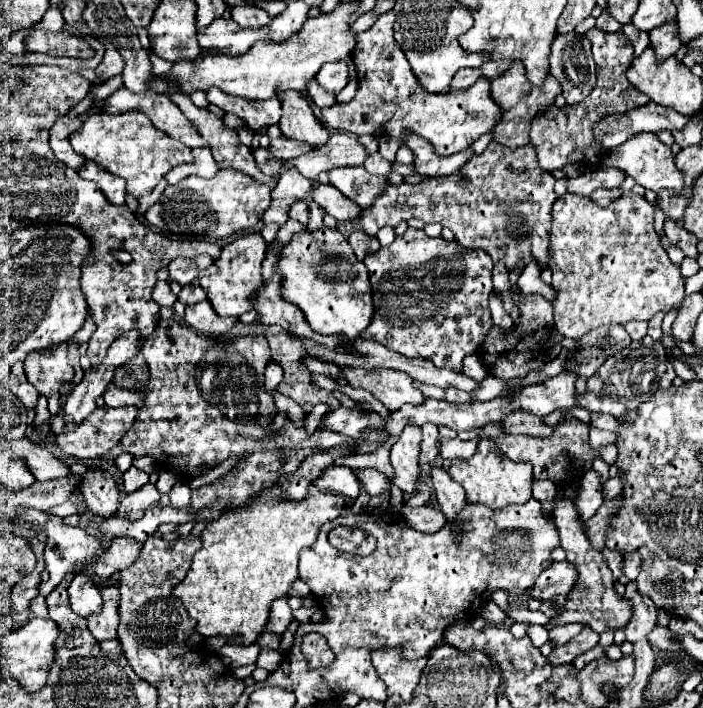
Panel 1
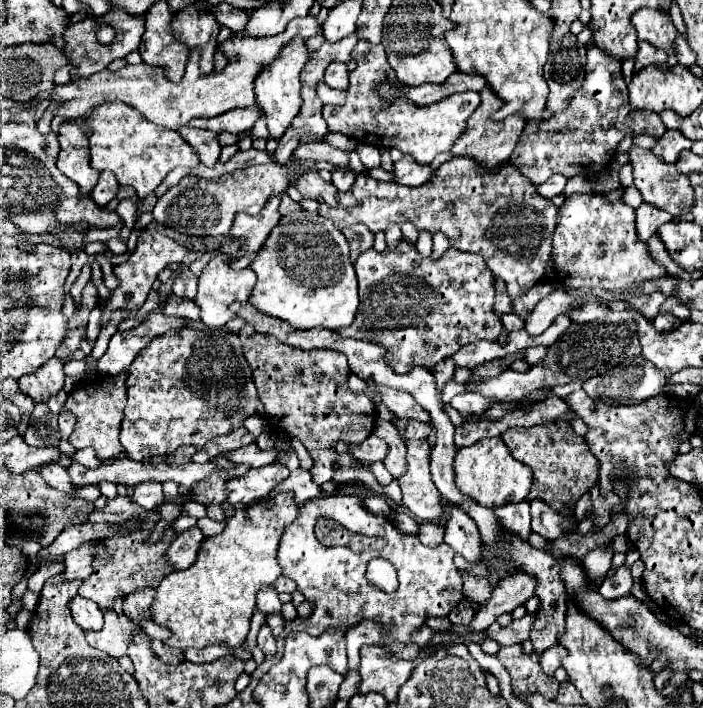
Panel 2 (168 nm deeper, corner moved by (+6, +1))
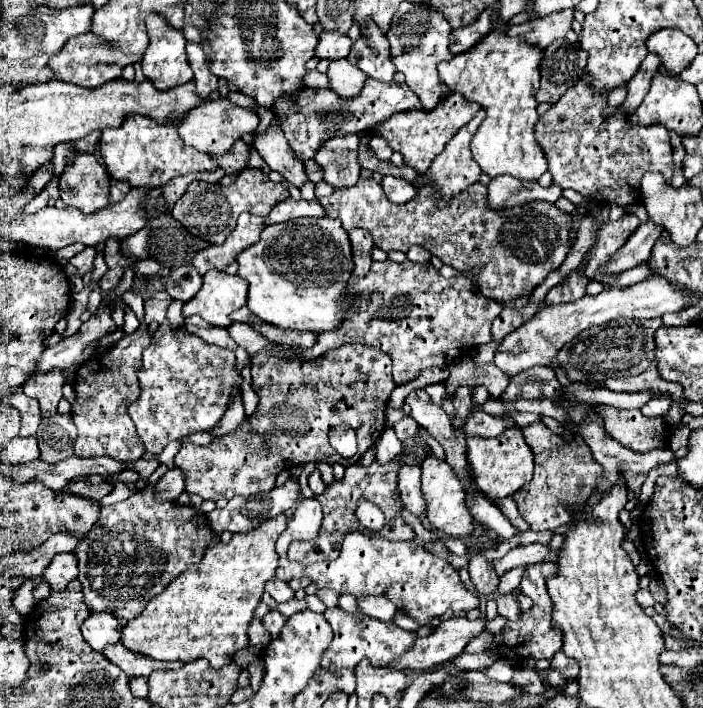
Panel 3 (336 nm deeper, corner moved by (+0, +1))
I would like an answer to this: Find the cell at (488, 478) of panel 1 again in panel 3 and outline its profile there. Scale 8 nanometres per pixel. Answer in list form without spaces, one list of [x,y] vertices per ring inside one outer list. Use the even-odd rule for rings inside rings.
[[[509,428],[505,430],[503,436],[489,438],[489,440],[487,438],[467,438],[467,462],[469,462],[477,488],[493,500],[515,494],[533,476],[533,452],[525,444],[519,428]]]

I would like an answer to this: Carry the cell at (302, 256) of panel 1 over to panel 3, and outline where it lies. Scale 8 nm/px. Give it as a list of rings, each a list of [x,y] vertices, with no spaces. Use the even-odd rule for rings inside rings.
[[[293,218],[283,224],[265,226],[257,244],[245,248],[237,256],[239,276],[249,282],[249,310],[263,322],[285,330],[309,330],[309,332],[327,332],[341,326],[345,314],[351,310],[355,296],[345,294],[343,290],[349,284],[353,272],[353,254],[347,232],[337,218]]]

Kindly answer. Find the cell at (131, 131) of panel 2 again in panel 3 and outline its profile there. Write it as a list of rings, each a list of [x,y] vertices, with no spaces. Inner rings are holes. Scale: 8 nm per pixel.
[[[131,114],[123,120],[119,128],[105,130],[99,140],[99,150],[109,176],[121,182],[127,180],[133,188],[157,188],[165,186],[175,176],[215,168],[215,162],[207,154],[197,152],[183,142],[171,121],[157,124],[155,120],[149,120],[149,116],[141,114]]]

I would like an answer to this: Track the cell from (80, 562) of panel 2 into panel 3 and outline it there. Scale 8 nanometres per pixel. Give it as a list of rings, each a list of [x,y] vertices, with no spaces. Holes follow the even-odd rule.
[[[63,552],[57,554],[49,568],[43,572],[43,580],[51,584],[51,590],[61,592],[73,578],[77,578],[77,574],[79,574],[77,556],[73,552]]]

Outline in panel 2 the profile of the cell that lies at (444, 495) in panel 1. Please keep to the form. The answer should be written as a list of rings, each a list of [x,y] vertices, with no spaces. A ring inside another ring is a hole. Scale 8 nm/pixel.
[[[451,506],[449,520],[445,526],[445,542],[461,554],[469,564],[481,562],[481,536],[475,522],[461,510]]]

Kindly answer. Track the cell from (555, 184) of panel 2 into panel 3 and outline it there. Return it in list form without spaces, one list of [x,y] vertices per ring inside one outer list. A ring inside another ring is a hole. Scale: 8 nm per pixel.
[[[497,176],[489,182],[489,206],[491,208],[511,208],[515,204],[527,204],[529,200],[547,200],[547,202],[555,202],[561,196],[561,188],[557,184],[551,182],[549,188],[543,188],[537,180],[529,182],[529,180],[519,180],[513,176]]]

